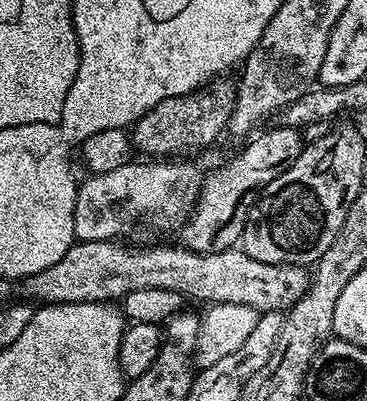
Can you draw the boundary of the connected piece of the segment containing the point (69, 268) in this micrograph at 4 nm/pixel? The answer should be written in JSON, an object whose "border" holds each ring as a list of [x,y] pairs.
{"border":[[[107,239],[74,242],[73,247],[67,249],[55,265],[51,265],[51,269],[43,269],[43,273],[35,273],[23,280],[24,298],[29,301],[38,299],[36,302],[41,305],[107,303],[124,300],[125,295],[135,289],[167,289],[179,293],[186,300],[198,299],[204,305],[234,303],[251,305],[259,313],[284,312],[300,304],[311,282],[310,272],[305,267],[297,267],[293,263],[267,265],[263,261],[255,261],[255,257],[236,246],[219,253],[201,255],[184,245],[132,251],[119,244]]]}

